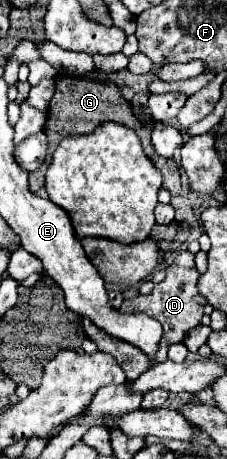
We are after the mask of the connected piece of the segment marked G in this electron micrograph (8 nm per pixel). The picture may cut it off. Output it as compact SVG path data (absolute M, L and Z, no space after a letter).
M58 75L56 77L56 93L50 101L50 113L48 113L48 121L46 121L46 127L44 127L44 131L48 135L48 141L50 141L48 157L52 155L52 151L56 149L56 145L64 137L92 133L104 121L116 121L116 123L122 123L126 127L132 127L134 131L138 131L142 135L144 141L152 133L152 123L148 127L144 123L140 123L140 119L134 115L132 105L120 95L116 85L100 83L100 81L92 81L92 79L84 79L84 77Z

